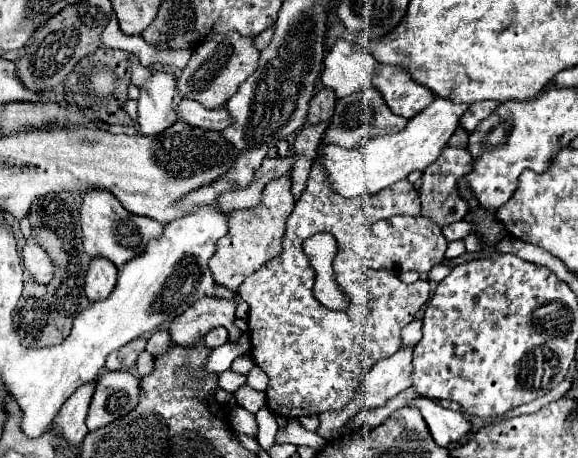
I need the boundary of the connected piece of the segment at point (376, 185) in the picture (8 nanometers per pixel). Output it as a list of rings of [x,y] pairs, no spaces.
[[[437,97],[425,111],[415,115],[401,133],[371,137],[367,141],[361,141],[353,149],[343,149],[333,143],[323,143],[317,151],[319,153],[317,157],[327,173],[331,189],[347,199],[361,195],[375,195],[377,191],[387,189],[393,183],[405,179],[411,171],[423,171],[439,157],[449,137],[459,127],[459,117],[463,115],[465,109],[467,105],[463,103],[455,105],[449,99]]]

